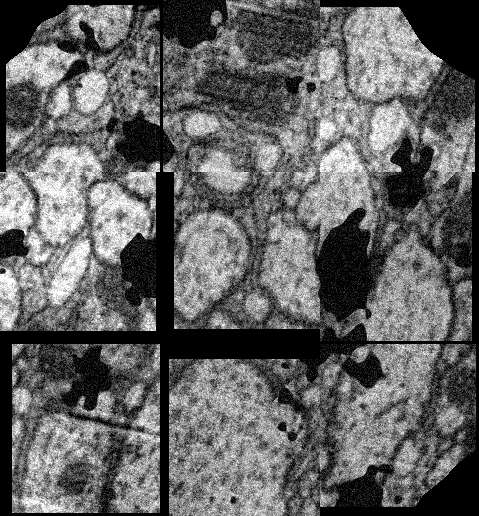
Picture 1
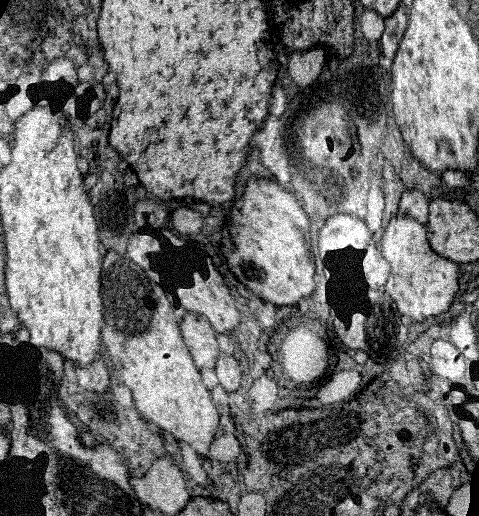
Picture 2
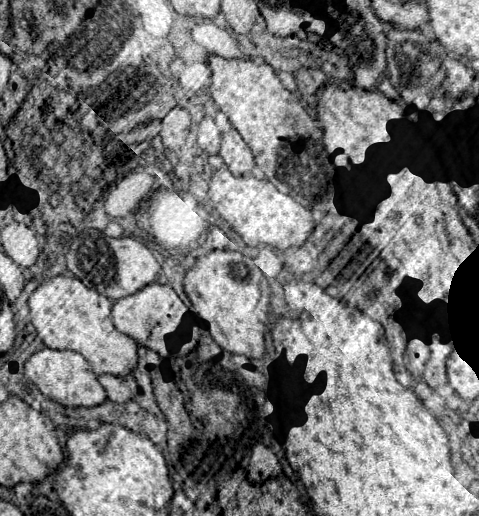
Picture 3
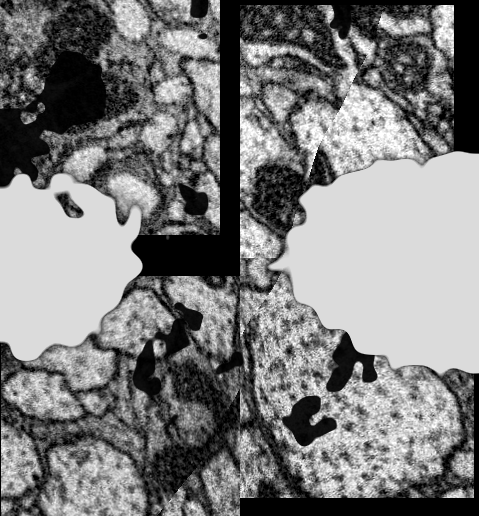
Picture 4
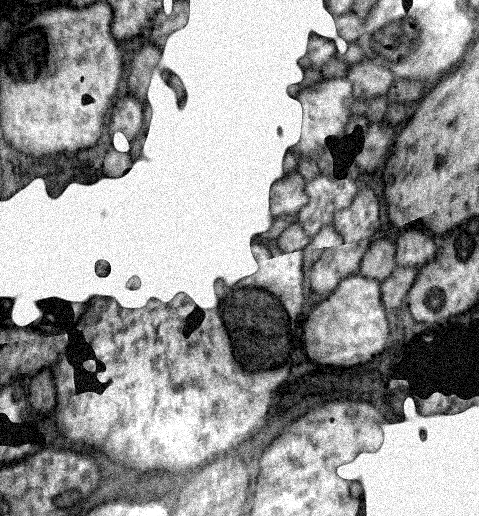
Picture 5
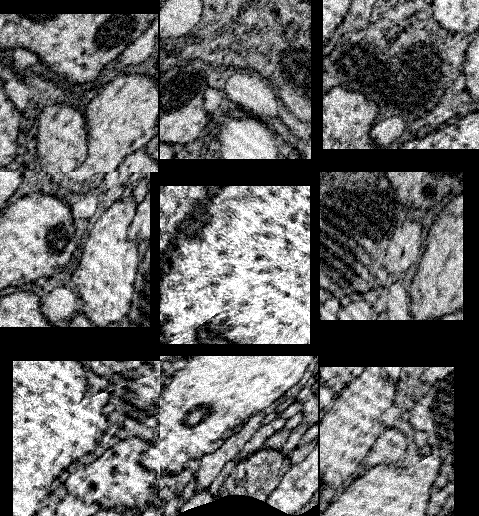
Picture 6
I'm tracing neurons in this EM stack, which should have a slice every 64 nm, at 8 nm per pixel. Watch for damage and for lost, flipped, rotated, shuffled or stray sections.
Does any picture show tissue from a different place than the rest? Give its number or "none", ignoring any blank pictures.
5

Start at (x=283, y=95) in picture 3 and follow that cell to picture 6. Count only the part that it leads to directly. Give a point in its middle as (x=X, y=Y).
(x=335, y=448)

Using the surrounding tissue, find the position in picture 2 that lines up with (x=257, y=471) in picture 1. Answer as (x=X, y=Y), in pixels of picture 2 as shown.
(x=145, y=80)

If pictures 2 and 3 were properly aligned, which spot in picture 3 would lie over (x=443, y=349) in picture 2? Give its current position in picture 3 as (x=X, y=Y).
(x=26, y=259)

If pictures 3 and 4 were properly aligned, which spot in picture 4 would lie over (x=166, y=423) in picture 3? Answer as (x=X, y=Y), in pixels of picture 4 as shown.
(x=146, y=437)

